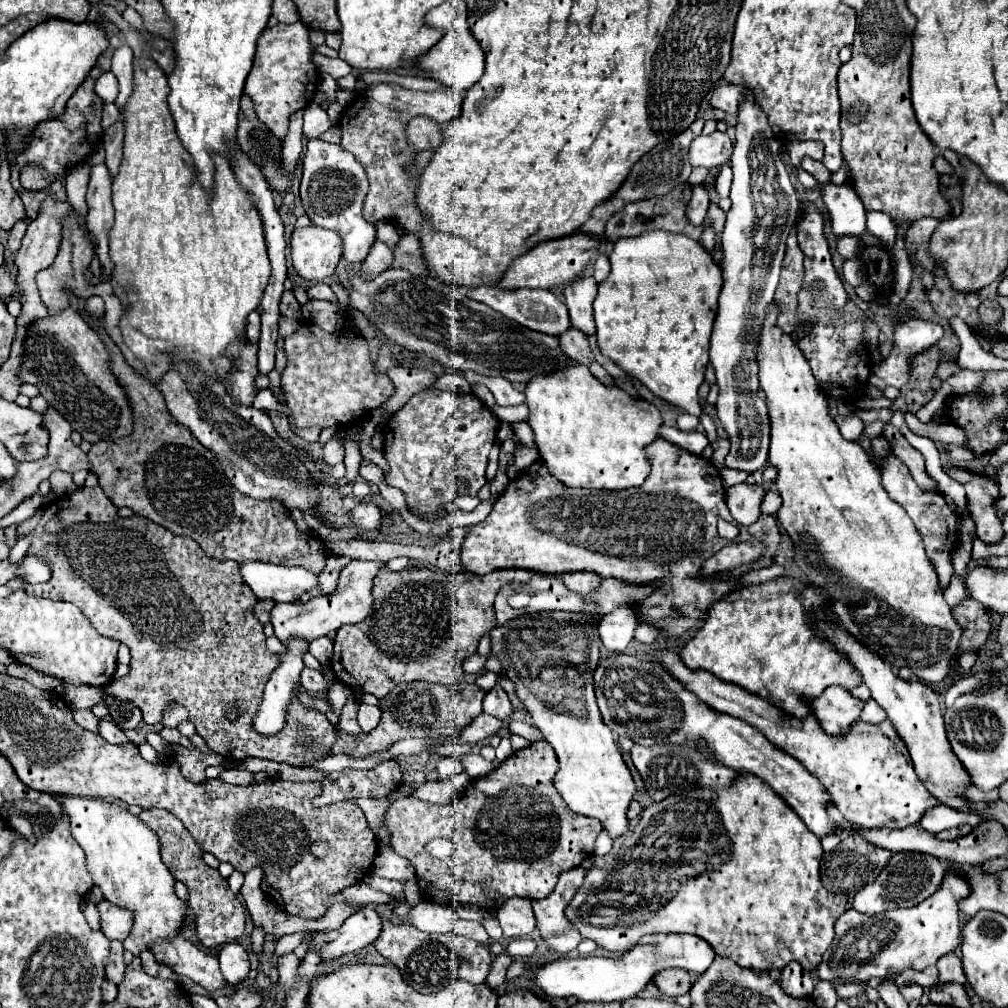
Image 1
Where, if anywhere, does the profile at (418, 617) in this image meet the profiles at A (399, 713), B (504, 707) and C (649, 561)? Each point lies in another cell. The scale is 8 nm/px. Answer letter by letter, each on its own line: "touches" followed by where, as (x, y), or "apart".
A: touches (424, 681)
B: apart
C: touches (494, 570)

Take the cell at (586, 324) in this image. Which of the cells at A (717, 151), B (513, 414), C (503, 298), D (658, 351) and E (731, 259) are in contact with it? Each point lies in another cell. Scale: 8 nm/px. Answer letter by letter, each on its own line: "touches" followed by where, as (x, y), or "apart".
A: apart
B: apart
C: touches (567, 310)
D: touches (592, 309)
E: apart

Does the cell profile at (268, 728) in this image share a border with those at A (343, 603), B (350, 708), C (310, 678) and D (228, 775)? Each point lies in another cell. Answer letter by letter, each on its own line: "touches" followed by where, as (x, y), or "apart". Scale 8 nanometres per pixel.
A: touches (297, 638)
B: apart
C: touches (301, 673)
D: apart

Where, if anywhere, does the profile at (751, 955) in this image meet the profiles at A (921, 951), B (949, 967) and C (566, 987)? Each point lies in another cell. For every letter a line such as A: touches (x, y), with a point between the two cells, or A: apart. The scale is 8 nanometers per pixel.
A: touches (833, 937)
B: apart
C: touches (670, 932)

